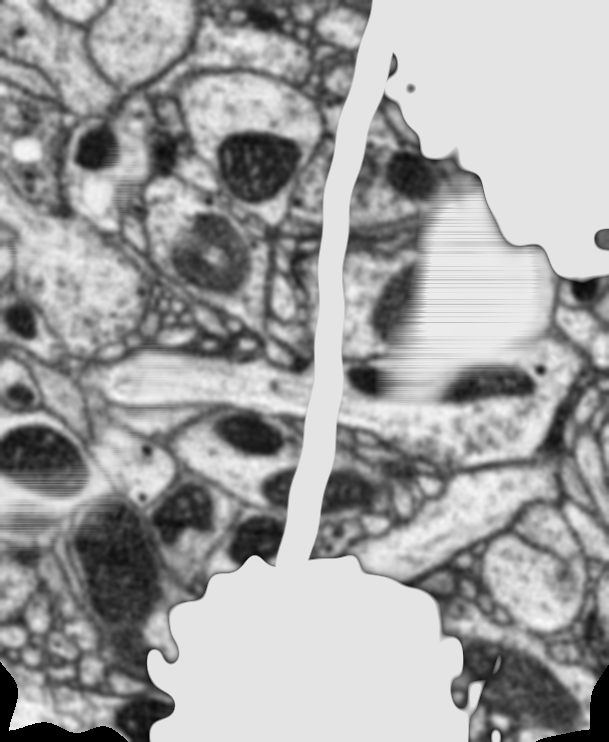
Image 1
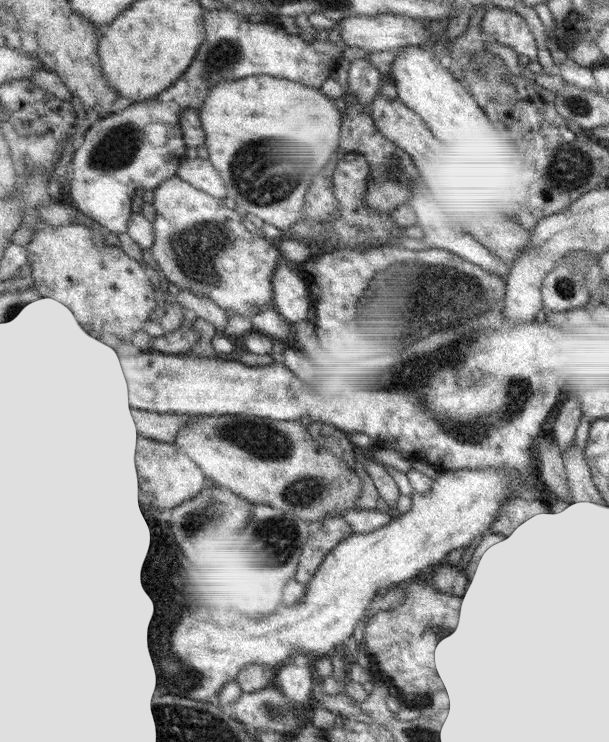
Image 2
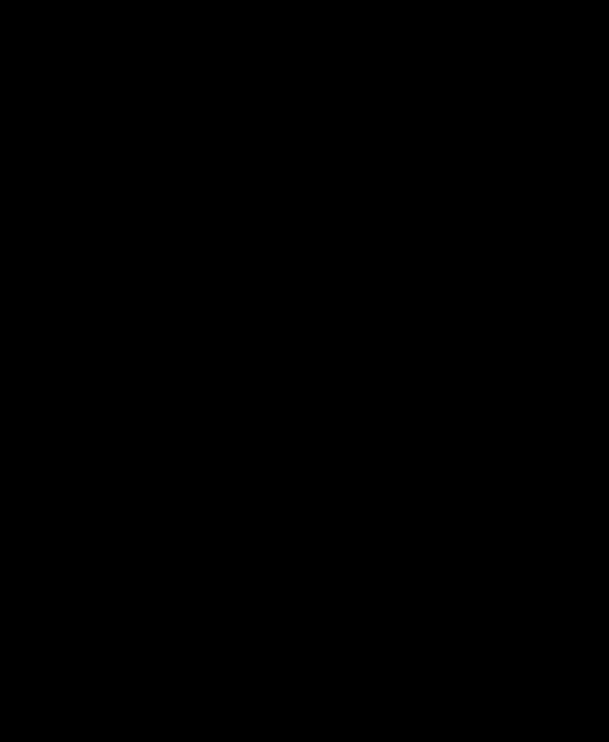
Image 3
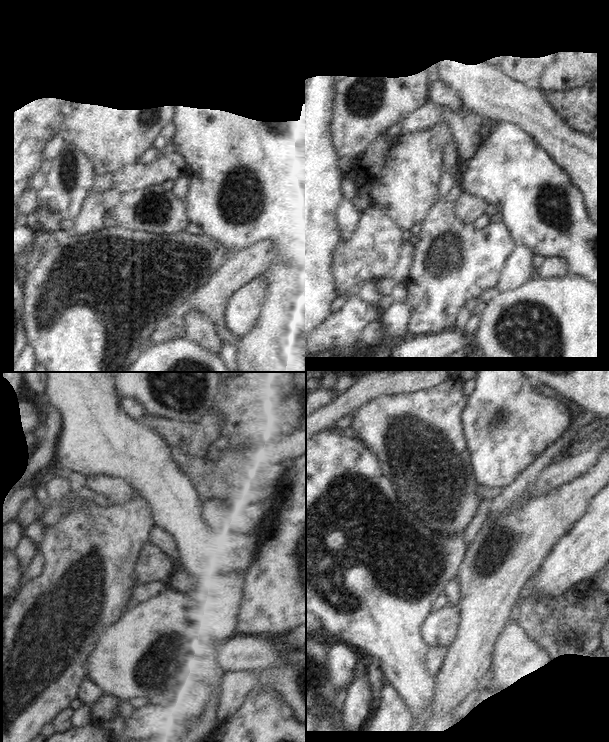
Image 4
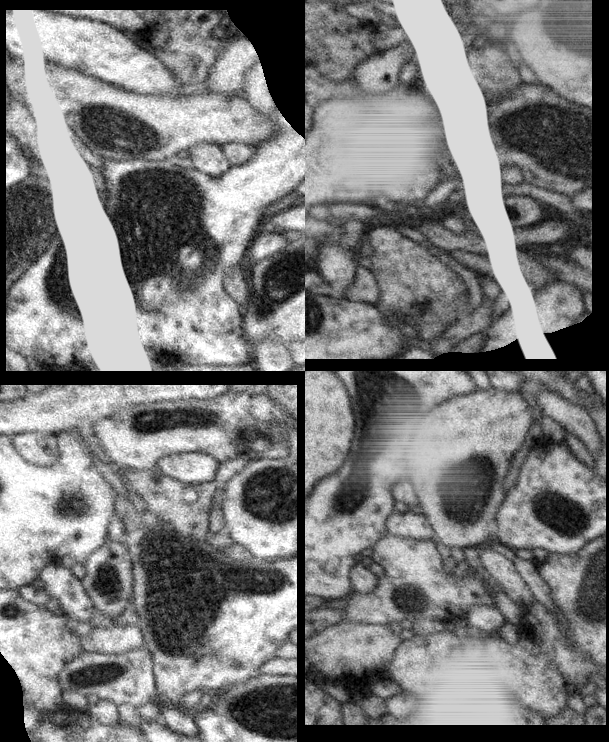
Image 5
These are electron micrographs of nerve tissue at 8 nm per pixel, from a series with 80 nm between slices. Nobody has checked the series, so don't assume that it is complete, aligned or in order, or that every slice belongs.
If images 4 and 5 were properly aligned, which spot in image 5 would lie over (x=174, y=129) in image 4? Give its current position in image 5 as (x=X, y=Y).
(x=23, y=585)

